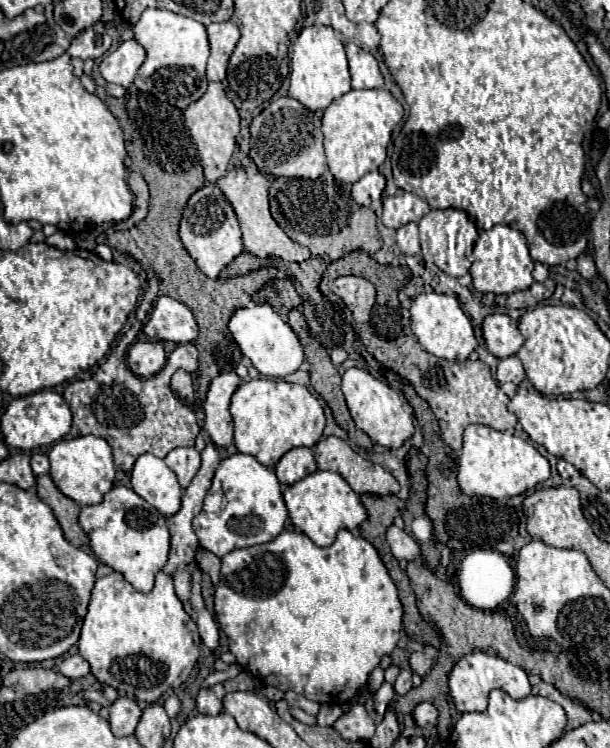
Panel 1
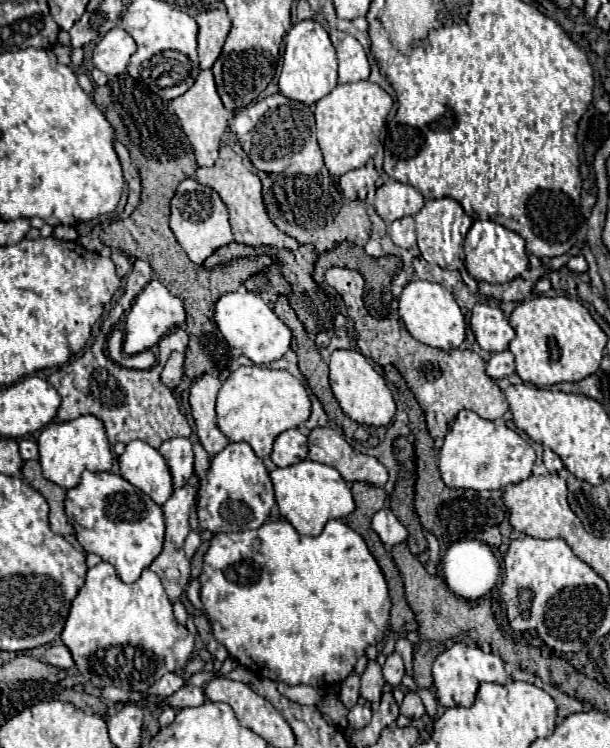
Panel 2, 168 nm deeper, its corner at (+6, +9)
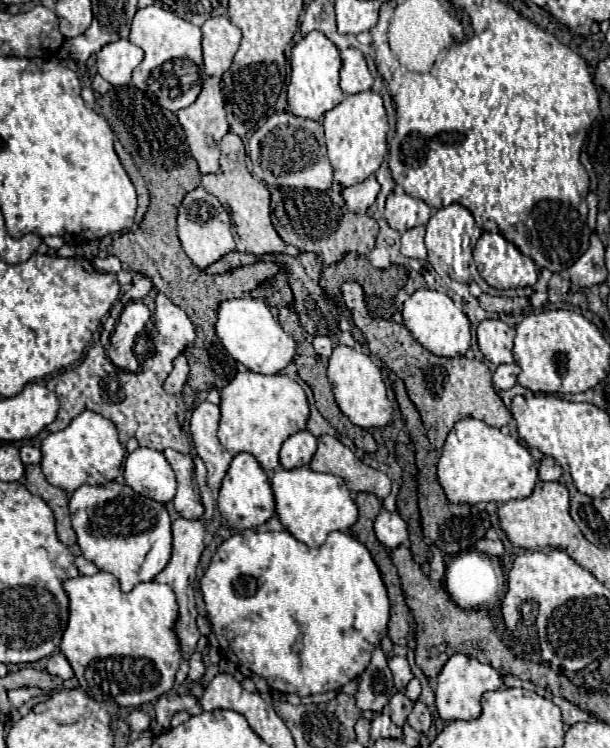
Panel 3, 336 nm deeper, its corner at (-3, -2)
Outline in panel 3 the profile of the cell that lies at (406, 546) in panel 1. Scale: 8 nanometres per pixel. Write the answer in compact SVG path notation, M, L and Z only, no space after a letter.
M385 509L375 519L375 535L389 549L395 549L409 539L407 537L407 525L399 517L399 513L389 513Z

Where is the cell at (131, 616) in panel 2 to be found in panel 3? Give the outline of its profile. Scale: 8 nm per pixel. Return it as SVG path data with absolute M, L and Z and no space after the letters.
M99 571L91 577L79 575L75 579L67 579L63 589L69 595L69 625L61 639L61 653L69 659L81 689L89 697L99 703L113 701L119 707L141 707L143 703L157 701L173 687L183 655L179 655L179 643L175 643L175 631L171 631L179 619L175 593L171 587L149 581L139 583L129 593L123 593L115 575Z

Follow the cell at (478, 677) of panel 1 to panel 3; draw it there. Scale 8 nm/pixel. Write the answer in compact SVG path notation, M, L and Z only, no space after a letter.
M457 653L457 655L449 657L449 661L445 663L445 667L441 669L441 673L437 677L437 689L435 689L437 713L445 721L477 719L481 715L481 703L479 703L481 695L485 691L497 691L501 687L503 687L501 673L495 671L489 663L481 663L475 657Z

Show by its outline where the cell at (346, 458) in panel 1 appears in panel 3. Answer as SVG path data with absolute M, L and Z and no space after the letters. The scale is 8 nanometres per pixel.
M331 435L319 437L319 447L311 461L311 469L341 477L353 493L365 491L385 499L391 491L391 481L385 473L365 465L349 447Z

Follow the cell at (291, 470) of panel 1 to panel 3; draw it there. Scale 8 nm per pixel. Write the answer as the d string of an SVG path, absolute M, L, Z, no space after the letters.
M297 431L281 447L281 465L283 469L309 467L317 451L317 439L309 431Z

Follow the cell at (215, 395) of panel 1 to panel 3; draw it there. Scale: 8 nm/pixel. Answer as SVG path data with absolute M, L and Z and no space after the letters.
M203 401L191 417L191 437L195 443L197 455L205 461L209 471L209 487L217 491L221 487L221 479L225 477L233 455L219 443L217 429L219 429L221 411L219 405Z

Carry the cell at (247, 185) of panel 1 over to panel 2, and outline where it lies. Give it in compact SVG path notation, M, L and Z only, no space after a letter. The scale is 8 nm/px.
M222 146L220 148L220 158L216 160L214 166L210 168L198 168L196 170L196 180L212 190L218 192L218 196L222 198L222 202L226 204L228 212L230 212L230 226L232 226L232 234L234 240L238 244L246 244L246 246L276 246L277 249L288 249L294 251L299 248L299 243L292 237L280 232L274 222L268 218L264 202L262 202L262 186L260 186L260 178L256 174L252 174L242 158L230 148L230 146Z

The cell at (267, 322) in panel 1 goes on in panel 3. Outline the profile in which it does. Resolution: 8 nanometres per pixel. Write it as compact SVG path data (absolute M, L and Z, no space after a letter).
M241 297L241 299L229 299L223 301L217 311L217 323L215 333L221 339L227 353L243 363L247 369L263 375L275 375L281 369L285 369L295 355L295 339L287 335L279 321L271 315L271 309L265 301L253 299L253 297Z

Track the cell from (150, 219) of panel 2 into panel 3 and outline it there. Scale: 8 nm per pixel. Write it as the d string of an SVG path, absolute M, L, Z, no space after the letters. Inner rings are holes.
M135 85L125 87L111 87L105 95L101 95L95 103L95 111L103 115L111 129L115 131L117 139L125 147L125 151L133 157L139 171L143 171L151 195L151 205L143 217L138 229L115 235L110 248L110 254L121 259L129 269L145 273L149 277L157 292L164 293L175 305L183 307L187 317L197 325L197 337L191 347L185 349L185 357L189 361L191 373L187 385L197 391L209 391L215 385L211 383L211 359L207 357L213 347L217 347L213 325L217 319L217 309L223 301L233 297L243 297L251 293L259 283L271 279L279 273L275 263L253 263L247 267L237 267L223 275L207 275L199 271L187 255L183 255L181 243L177 235L177 207L181 205L183 197L201 185L201 173L197 161L193 159L185 133L175 117L175 113L159 107L159 119L149 119L145 111L145 93L139 91ZM169 155L169 157L161 157ZM163 261L163 263L161 263ZM163 277L163 279L161 279Z

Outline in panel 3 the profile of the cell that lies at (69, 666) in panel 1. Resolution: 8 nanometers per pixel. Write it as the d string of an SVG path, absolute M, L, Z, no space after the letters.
M55 653L55 655L49 657L47 671L51 675L61 677L61 679L71 679L73 677L73 669L71 669L71 665L69 665L69 661L67 661L67 657L63 653Z

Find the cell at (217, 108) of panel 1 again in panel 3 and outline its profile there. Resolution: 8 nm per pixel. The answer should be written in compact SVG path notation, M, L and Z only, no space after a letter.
M209 77L205 83L203 83L203 89L197 97L197 101L181 111L177 111L177 119L185 131L185 137L187 137L187 145L191 149L191 155L197 159L199 163L199 171L203 175L207 173L215 173L219 171L219 143L223 139L223 135L229 131L229 123L227 123L227 117L225 117L225 103L223 103L223 95L221 95L221 79L215 79L215 77Z

